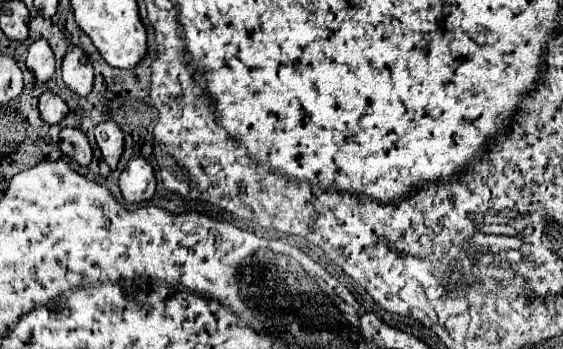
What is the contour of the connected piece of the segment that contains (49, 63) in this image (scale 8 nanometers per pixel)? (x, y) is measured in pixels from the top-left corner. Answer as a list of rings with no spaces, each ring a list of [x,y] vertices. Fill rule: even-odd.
[[[38,38],[30,44],[26,68],[34,72],[38,82],[46,82],[54,74],[54,52],[44,38]]]

